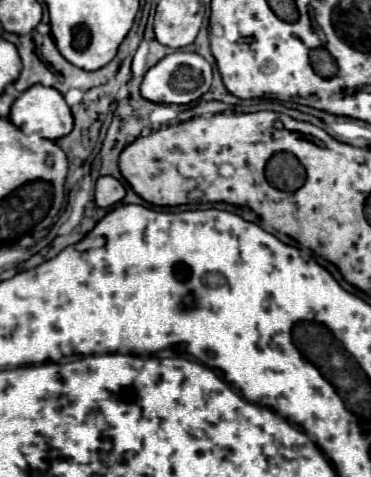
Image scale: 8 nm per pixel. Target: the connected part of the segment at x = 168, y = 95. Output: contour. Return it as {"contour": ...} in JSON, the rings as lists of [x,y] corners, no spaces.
{"contour":[[[175,51],[171,55],[165,55],[157,65],[153,65],[141,83],[141,95],[147,101],[153,103],[175,103],[175,105],[187,105],[191,101],[201,99],[213,79],[213,67],[199,55],[199,53],[187,53],[187,51]]]}

